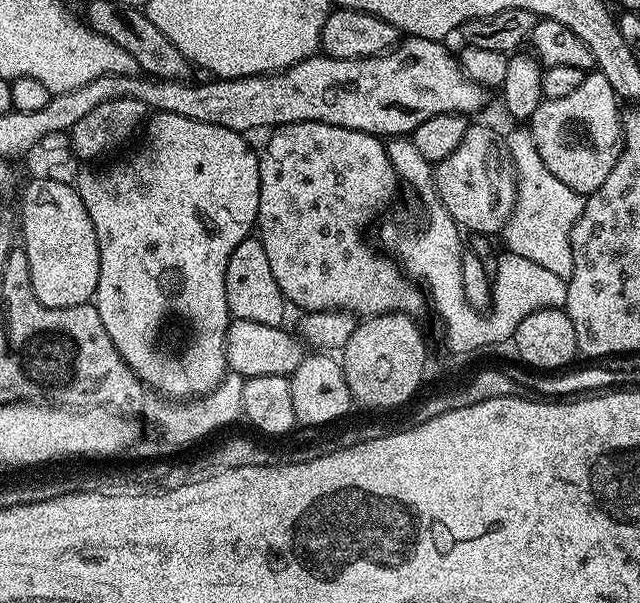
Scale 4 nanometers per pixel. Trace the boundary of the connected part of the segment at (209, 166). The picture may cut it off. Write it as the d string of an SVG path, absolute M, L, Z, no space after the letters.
M154 112L145 125L145 132L146 141L135 156L128 157L123 164L102 168L99 172L82 172L76 179L84 210L88 210L88 218L92 218L100 250L100 278L92 303L100 314L100 322L104 322L104 330L108 330L108 338L112 338L116 350L122 355L126 365L142 379L143 385L150 390L155 388L162 396L171 396L174 399L171 401L186 402L191 398L205 396L228 375L226 332L230 329L232 317L228 310L228 298L224 294L224 274L228 258L232 258L232 250L236 250L236 246L240 246L240 242L255 231L258 222L260 156L257 151L250 149L250 144L246 141L249 139L243 133L233 132L224 126L212 126L208 122L196 122L192 118L184 118L171 112Z

